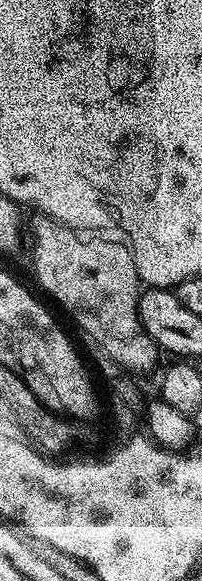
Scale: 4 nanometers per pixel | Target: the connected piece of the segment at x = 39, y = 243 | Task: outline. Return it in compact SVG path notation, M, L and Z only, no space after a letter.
M48 218L40 222L42 224L33 228L33 268L37 271L42 290L50 292L73 315L74 322L98 344L98 349L113 358L128 373L151 371L157 364L159 347L141 324L139 281L128 247L124 243L116 244L113 240L84 240L81 237L84 235Z

